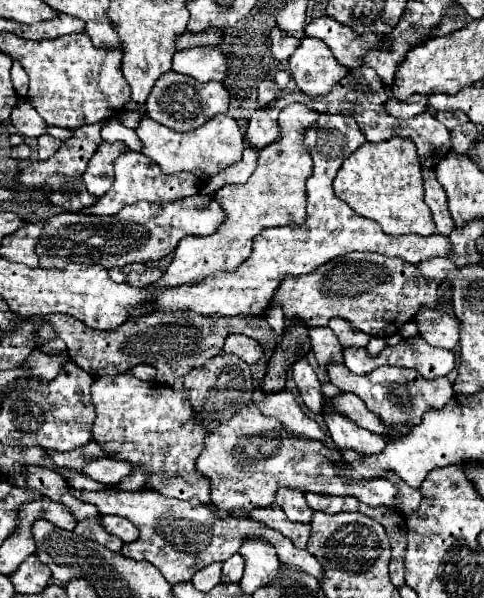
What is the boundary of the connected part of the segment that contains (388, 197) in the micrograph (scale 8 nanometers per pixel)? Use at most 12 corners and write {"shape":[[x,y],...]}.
{"shape":[[406,138],[366,142],[334,194],[390,236],[434,234]]}

